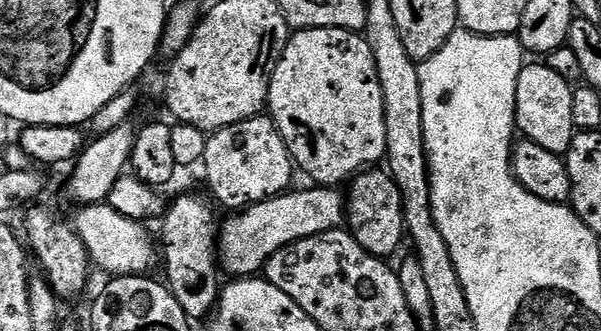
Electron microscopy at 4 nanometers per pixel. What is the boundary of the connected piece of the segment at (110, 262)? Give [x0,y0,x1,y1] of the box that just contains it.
[72,203,152,276]

